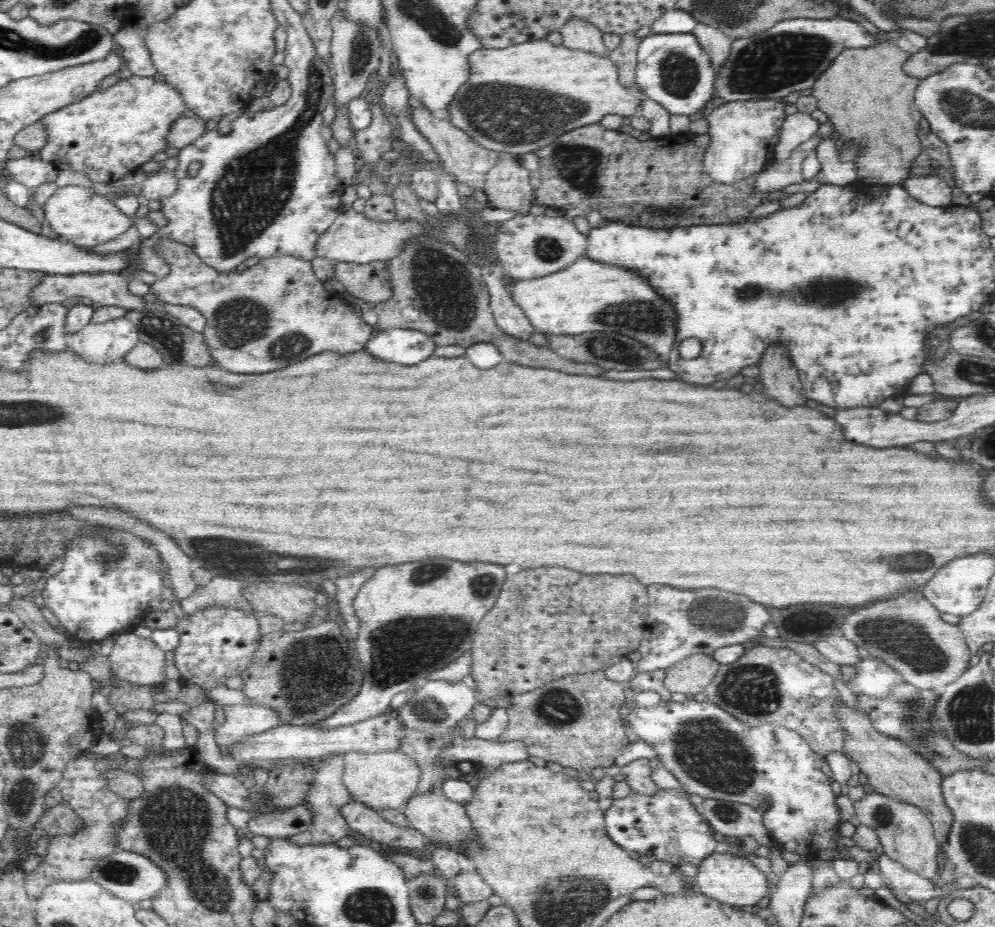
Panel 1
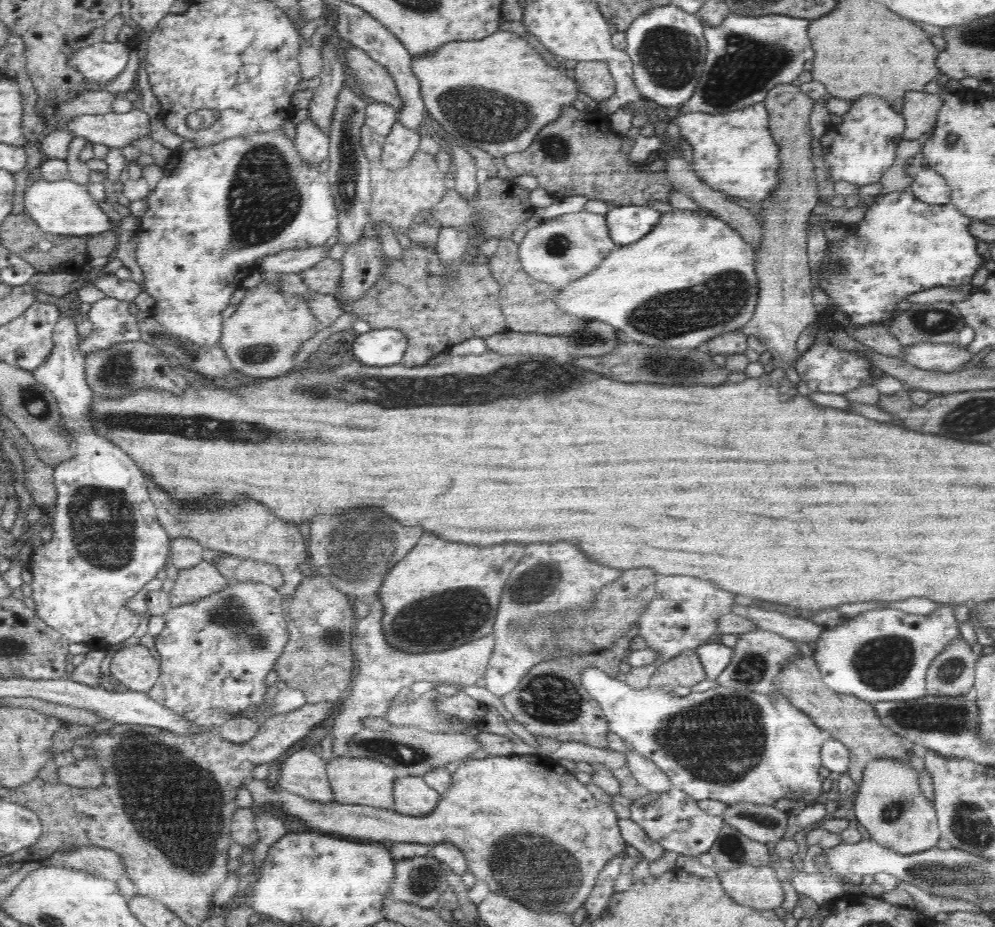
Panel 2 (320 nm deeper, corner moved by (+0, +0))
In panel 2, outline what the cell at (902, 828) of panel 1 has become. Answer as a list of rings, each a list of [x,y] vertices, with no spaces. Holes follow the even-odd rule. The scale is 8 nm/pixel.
[[[872,760],[864,768],[858,794],[853,800],[854,821],[860,822],[874,841],[898,854],[918,854],[934,848],[941,837],[935,804],[920,791],[920,780],[929,777],[927,770],[925,775],[918,774],[912,761]]]

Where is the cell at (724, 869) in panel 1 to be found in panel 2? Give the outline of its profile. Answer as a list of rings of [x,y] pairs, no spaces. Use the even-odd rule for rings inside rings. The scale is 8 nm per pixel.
[[[740,865],[732,870],[716,870],[724,891],[738,904],[758,910],[780,909],[784,889],[770,865]]]

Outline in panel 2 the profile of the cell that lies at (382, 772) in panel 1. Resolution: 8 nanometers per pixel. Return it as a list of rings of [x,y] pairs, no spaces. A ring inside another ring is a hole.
[[[360,757],[331,758],[326,766],[326,775],[334,793],[334,800],[340,804],[366,805],[376,808],[390,809],[393,806],[393,784],[396,776],[395,770],[387,764],[376,759]]]

